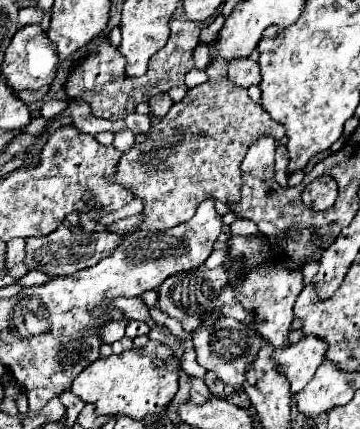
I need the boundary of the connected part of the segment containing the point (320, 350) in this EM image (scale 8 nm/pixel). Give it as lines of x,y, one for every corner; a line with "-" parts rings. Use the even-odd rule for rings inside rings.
310,335
294,345
274,349
272,361
276,363
276,371
288,379
290,391
296,393
316,373
324,361
324,351
324,341

